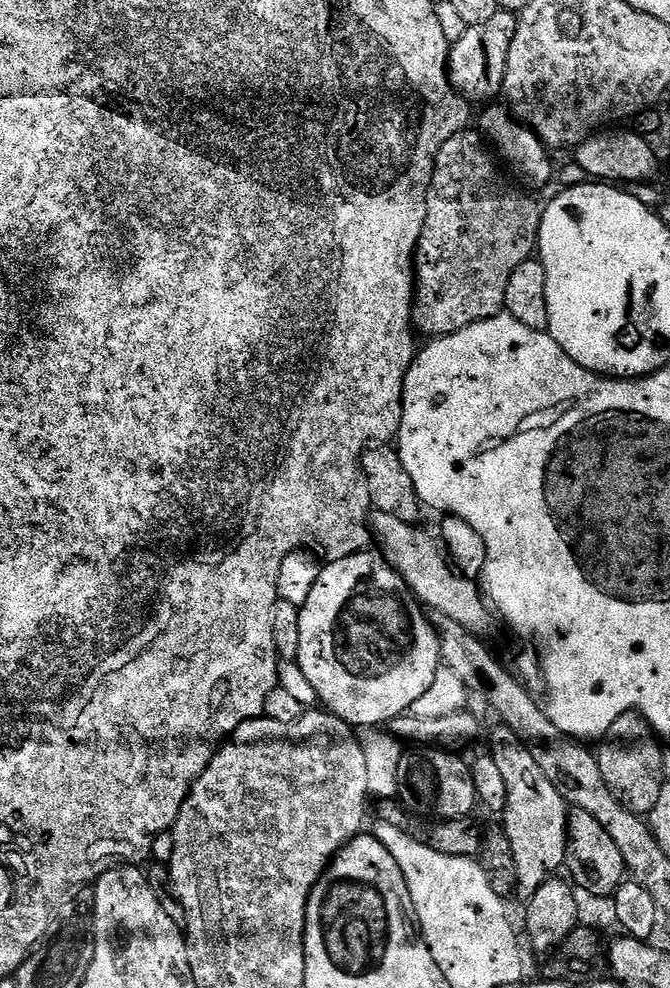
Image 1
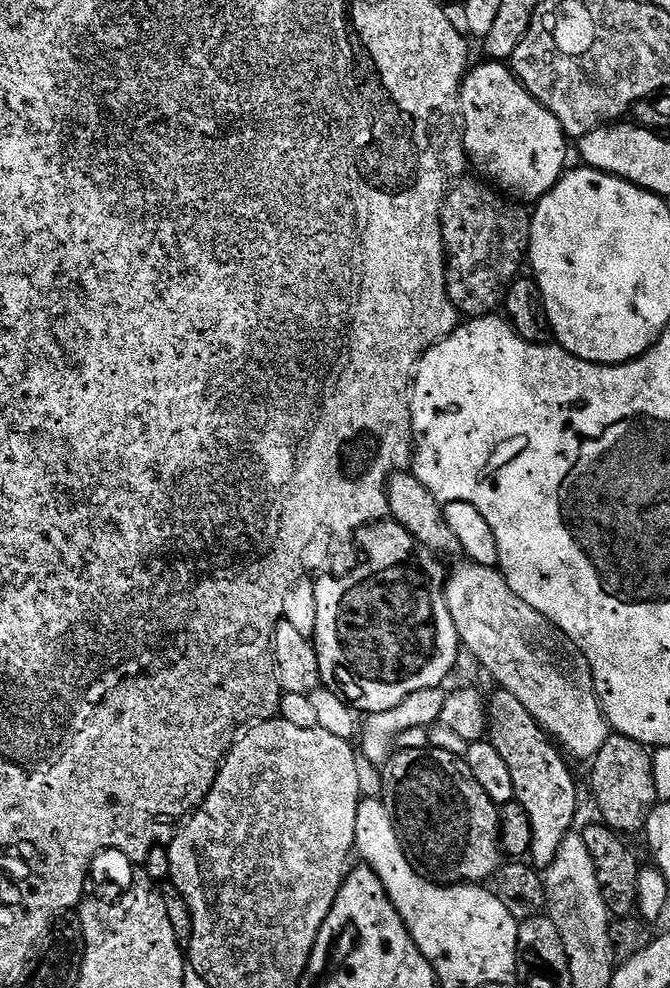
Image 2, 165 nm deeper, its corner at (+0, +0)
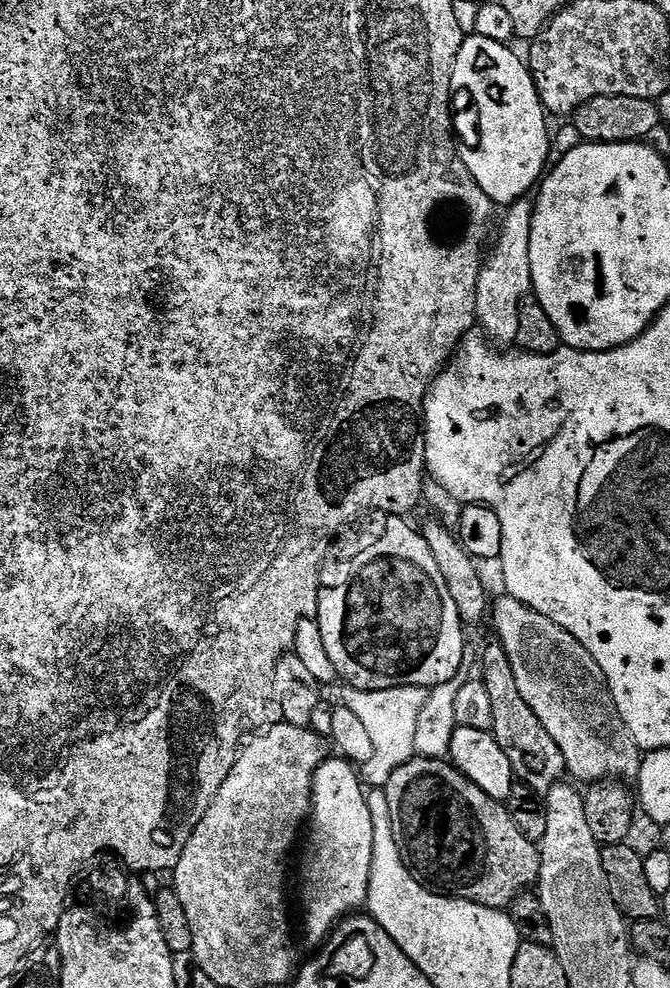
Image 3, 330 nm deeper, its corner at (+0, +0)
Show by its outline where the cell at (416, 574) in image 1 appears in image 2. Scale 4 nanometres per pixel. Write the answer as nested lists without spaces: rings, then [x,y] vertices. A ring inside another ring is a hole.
[[[463,563],[442,584],[461,645],[500,683],[497,685],[503,691],[514,694],[530,710],[540,727],[569,757],[591,761],[608,740],[610,725],[596,697],[587,658],[558,626],[538,614],[534,606],[526,606],[496,568]]]

